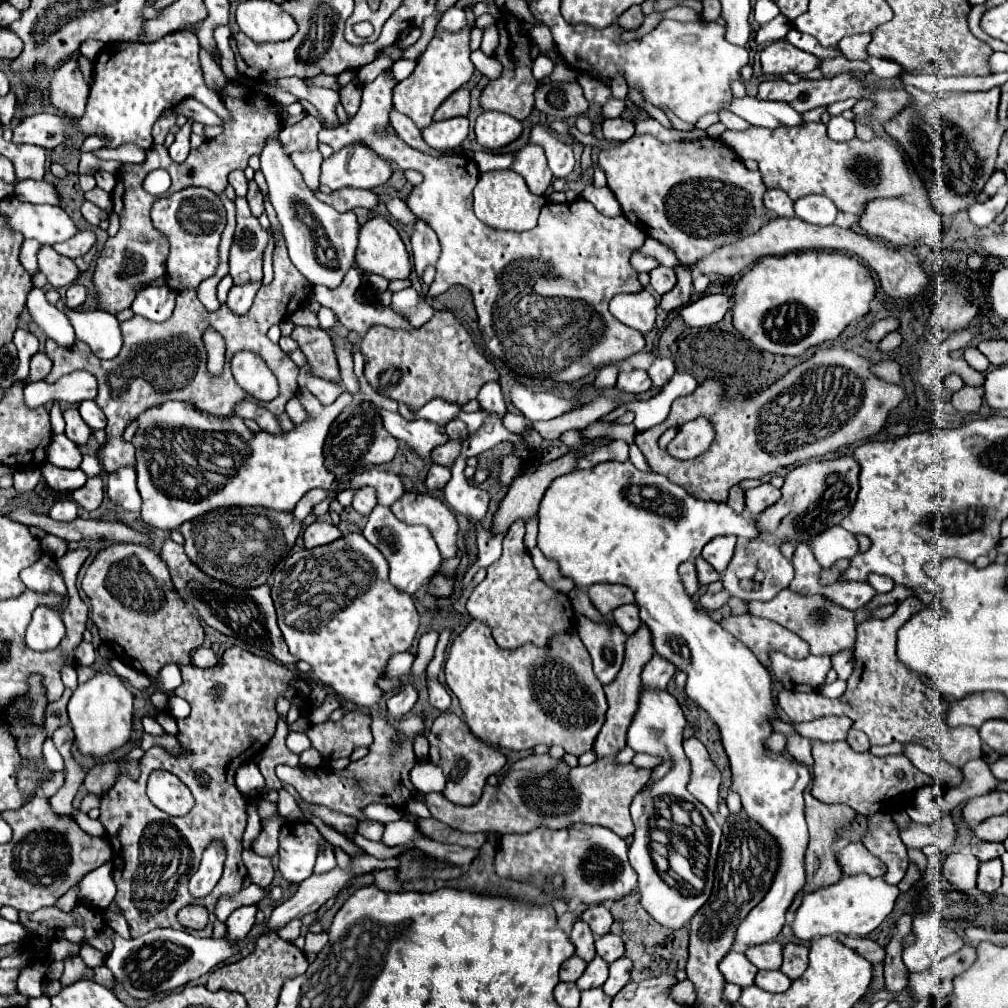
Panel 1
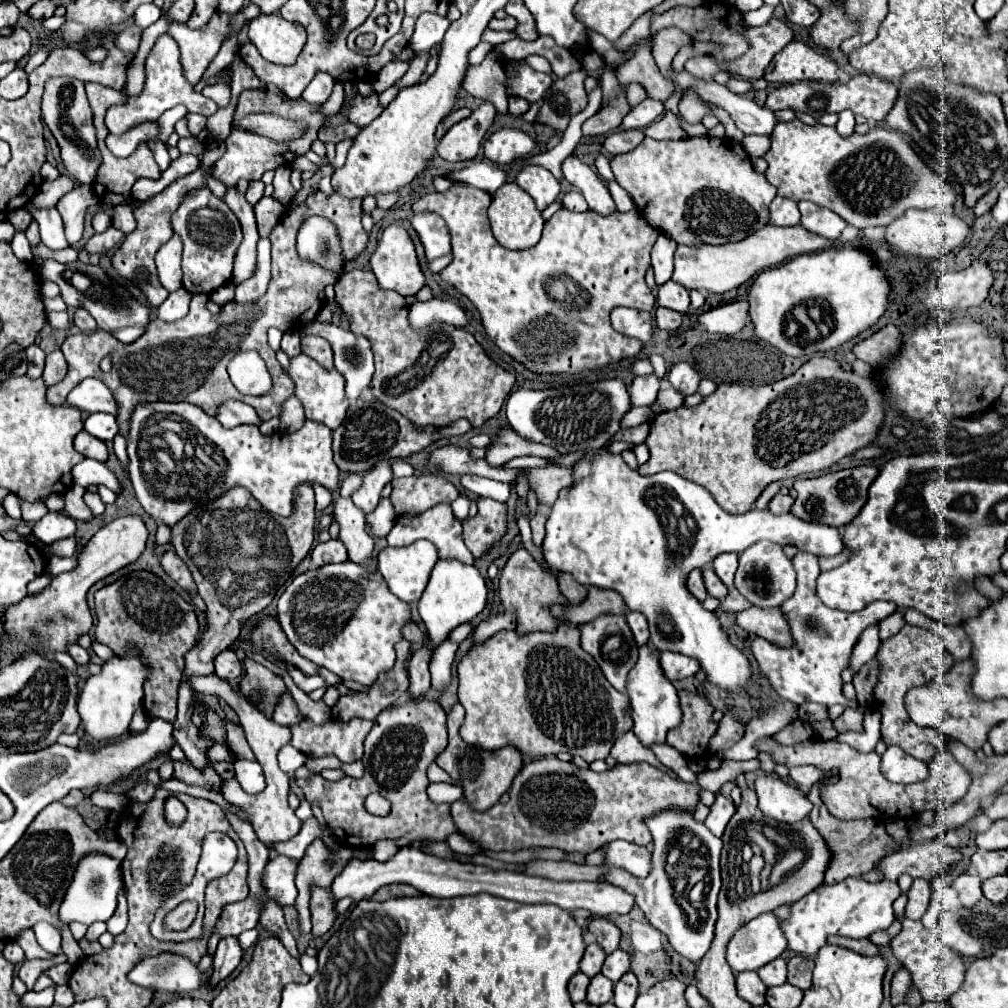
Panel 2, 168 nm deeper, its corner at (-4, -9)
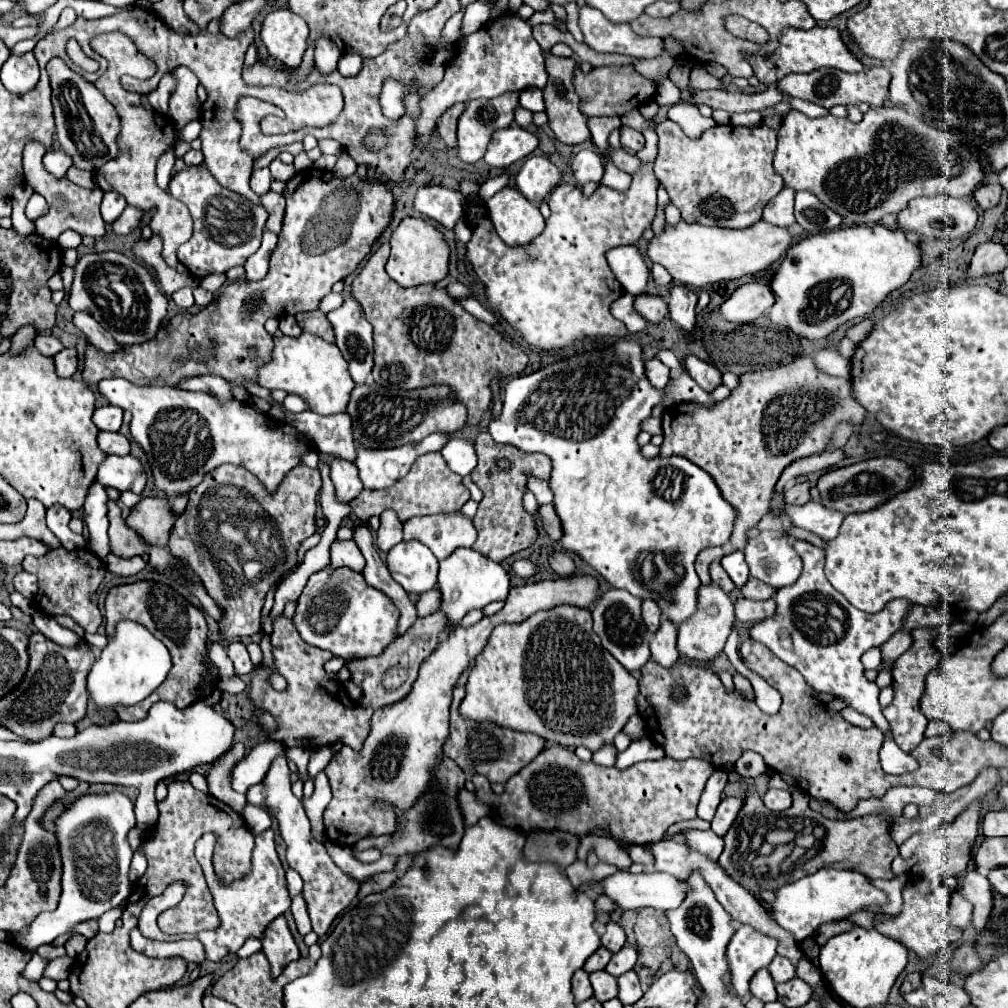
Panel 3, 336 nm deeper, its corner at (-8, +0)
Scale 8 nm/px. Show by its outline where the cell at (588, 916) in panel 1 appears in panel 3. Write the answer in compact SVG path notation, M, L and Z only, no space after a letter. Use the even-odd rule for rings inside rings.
M608 923L608 925L606 925L606 933L602 935L602 945L604 945L608 951L618 953L618 951L624 947L624 943L626 943L626 935L624 935L622 927L616 925L616 923Z

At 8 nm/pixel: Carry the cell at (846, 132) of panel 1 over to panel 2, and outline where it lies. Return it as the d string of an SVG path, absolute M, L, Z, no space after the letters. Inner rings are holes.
M842 110L840 114L840 120L838 120L838 124L836 124L836 130L838 130L838 134L840 136L850 136L852 132L854 132L854 114L850 112L850 110Z

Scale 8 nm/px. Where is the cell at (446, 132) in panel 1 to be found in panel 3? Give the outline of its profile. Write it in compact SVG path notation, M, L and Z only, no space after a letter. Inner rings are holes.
M518 93L470 101L458 121L458 157L464 163L482 159L492 133L512 125L518 105Z

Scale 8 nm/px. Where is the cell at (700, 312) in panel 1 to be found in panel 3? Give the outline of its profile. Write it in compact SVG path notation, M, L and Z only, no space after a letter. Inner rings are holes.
M884 225L874 227L842 227L834 231L824 231L818 235L808 235L796 245L792 245L786 251L786 257L782 259L774 279L770 285L766 283L746 283L740 285L730 299L726 299L720 307L720 313L728 321L736 323L752 323L760 315L770 311L770 321L776 325L782 325L790 331L794 331L798 337L808 339L822 339L828 337L832 331L836 331L840 325L868 315L880 301L886 299L888 293L902 287L916 269L922 267L922 251L918 245L910 243L906 235L900 229L888 229Z

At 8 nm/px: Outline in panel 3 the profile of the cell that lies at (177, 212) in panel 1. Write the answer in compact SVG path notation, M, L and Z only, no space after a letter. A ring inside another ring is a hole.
M190 167L178 171L170 179L170 195L182 201L194 219L192 237L180 245L178 259L194 277L206 277L210 273L226 273L234 265L244 265L246 259L260 247L268 211L262 205L224 189L208 169Z

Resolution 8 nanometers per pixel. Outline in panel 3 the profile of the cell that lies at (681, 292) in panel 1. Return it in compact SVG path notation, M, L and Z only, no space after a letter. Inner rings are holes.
M640 293L634 297L634 309L642 317L646 317L650 323L660 323L668 315L666 301L662 297L654 297L654 295L646 295L646 293Z

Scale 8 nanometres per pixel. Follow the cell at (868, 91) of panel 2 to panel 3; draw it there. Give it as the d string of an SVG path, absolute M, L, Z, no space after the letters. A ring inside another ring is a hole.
M872 67L862 73L846 73L836 69L818 69L812 73L792 73L784 79L780 79L778 89L786 93L788 97L798 97L804 101L812 101L816 105L824 105L826 109L834 105L858 105L868 103L872 107L882 107L888 97L888 85L890 85L890 73L884 67Z

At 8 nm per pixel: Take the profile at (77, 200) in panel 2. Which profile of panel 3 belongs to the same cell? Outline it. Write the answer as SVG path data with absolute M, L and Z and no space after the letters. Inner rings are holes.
M64 231L60 237L58 237L58 243L64 247L64 249L76 249L80 247L80 235L76 231Z

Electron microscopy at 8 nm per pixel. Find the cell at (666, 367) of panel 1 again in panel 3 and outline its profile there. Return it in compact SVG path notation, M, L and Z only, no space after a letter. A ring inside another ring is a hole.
M690 355L690 357L684 361L684 367L686 367L686 371L692 375L692 379L696 379L696 383L698 383L702 389L706 389L706 391L714 391L716 387L722 385L722 373L720 373L714 365L710 365L710 363L698 359L696 355Z

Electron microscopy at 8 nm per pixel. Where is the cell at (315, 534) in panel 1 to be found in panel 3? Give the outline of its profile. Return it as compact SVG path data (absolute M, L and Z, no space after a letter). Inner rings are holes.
M334 541L330 555L332 555L332 563L330 563L332 569L350 567L358 573L362 573L364 569L364 557L354 541Z

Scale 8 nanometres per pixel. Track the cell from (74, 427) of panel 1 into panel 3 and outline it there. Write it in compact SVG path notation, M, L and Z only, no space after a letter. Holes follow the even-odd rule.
M100 433L98 445L108 455L128 455L130 453L130 441L122 433Z

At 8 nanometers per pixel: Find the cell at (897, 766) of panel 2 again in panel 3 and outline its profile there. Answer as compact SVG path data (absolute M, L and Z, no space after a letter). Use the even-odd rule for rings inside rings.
M796 539L792 545L804 561L802 575L794 585L778 589L778 593L774 595L776 613L760 623L754 623L750 627L750 637L758 643L764 643L776 657L780 657L790 667L798 669L806 683L818 693L840 695L850 703L850 707L868 715L874 721L874 725L886 733L886 741L880 751L880 763L886 773L902 775L914 771L918 763L908 753L904 753L892 739L890 725L882 715L878 703L880 689L876 683L870 683L864 677L864 665L860 661L860 657L868 649L880 647L896 631L902 629L912 601L896 599L890 601L880 613L864 613L856 609L842 593L832 589L832 585L826 581L824 549L800 539Z

